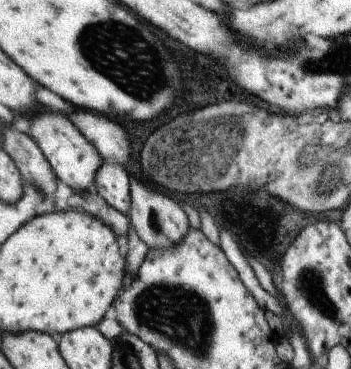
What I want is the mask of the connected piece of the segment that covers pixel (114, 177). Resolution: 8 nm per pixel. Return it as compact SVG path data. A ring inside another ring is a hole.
M105 164L95 176L97 192L115 210L130 216L132 210L131 182L127 170L119 164Z

